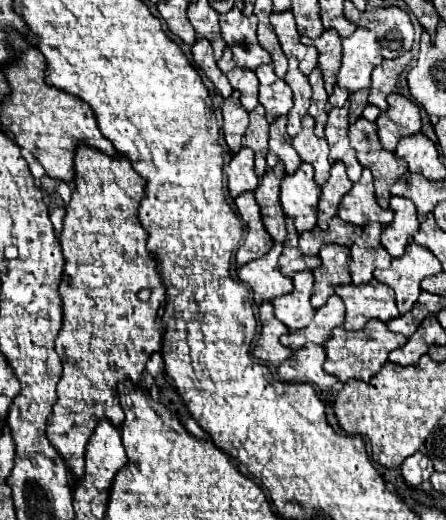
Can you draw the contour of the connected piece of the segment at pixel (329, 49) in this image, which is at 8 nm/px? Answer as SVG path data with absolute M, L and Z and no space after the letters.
M325 30L319 38L301 38L305 46L315 46L319 52L319 68L323 70L325 78L325 90L327 94L333 92L333 86L337 82L337 74L341 68L341 38L335 34L335 30Z

